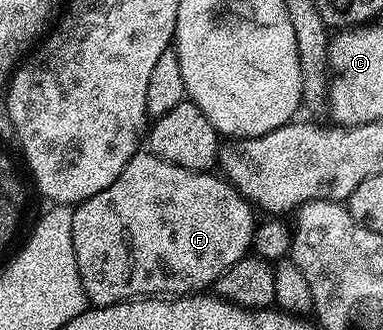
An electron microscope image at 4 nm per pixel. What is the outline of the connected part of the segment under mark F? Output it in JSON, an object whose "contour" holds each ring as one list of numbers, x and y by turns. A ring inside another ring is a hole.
{"contour":[[140,150,125,166,125,170,121,170,121,174,117,174,115,181,105,190,101,190,101,194,93,194,93,198,82,200,80,204,74,205,73,254,77,254,77,270,81,274,81,286,85,286,88,301,97,308,120,304,123,300,155,298,160,294,167,298,178,298,210,289,215,281,221,278,221,274,225,274,225,270,229,270,229,266,233,266,233,262,248,255,257,227,255,215,257,212,251,201,243,197,222,175,211,170,191,172,188,168,165,162,161,157,153,155,150,150]]}

